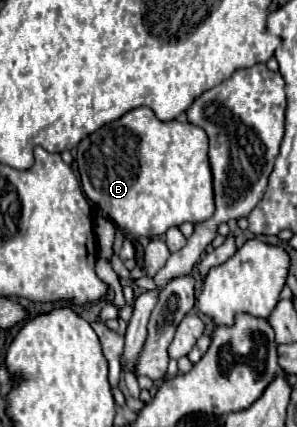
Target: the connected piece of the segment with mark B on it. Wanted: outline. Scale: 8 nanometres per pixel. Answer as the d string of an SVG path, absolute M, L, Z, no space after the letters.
M136 107L82 139L76 147L76 165L86 197L130 237L158 237L172 225L178 227L184 221L206 221L214 213L208 135L188 121L160 121L150 107Z

